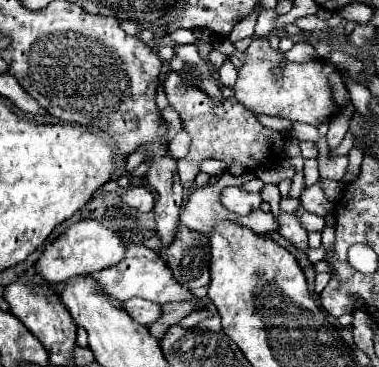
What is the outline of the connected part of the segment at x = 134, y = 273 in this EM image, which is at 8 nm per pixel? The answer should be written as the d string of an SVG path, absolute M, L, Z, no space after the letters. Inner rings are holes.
M127 243L127 253L125 253L123 261L119 261L113 267L107 267L99 273L93 273L91 277L97 281L97 285L103 289L103 293L107 293L109 297L119 299L119 301L127 301L131 297L141 297L141 299L153 301L157 305L165 305L169 301L193 301L193 303L197 303L197 311L209 307L209 299L193 297L189 289L185 289L183 285L179 285L175 281L171 269L167 269L165 259L159 253L147 249L145 245Z

